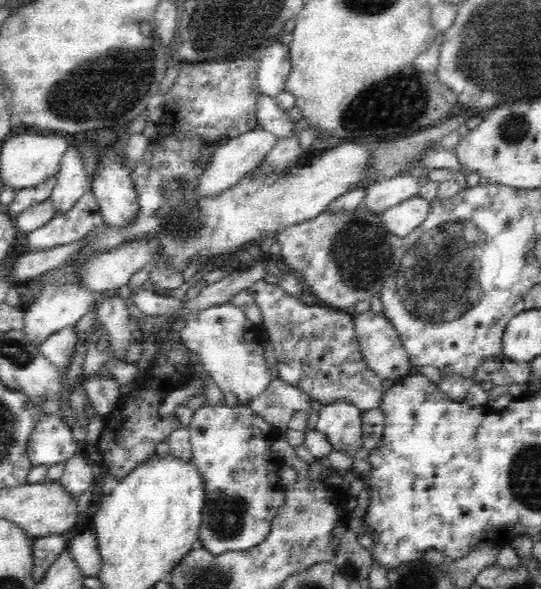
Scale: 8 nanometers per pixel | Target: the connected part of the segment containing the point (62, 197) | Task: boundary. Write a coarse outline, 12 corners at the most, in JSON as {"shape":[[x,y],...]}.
{"shape":[[66,145],[53,177],[59,211],[89,191],[87,167]]}

